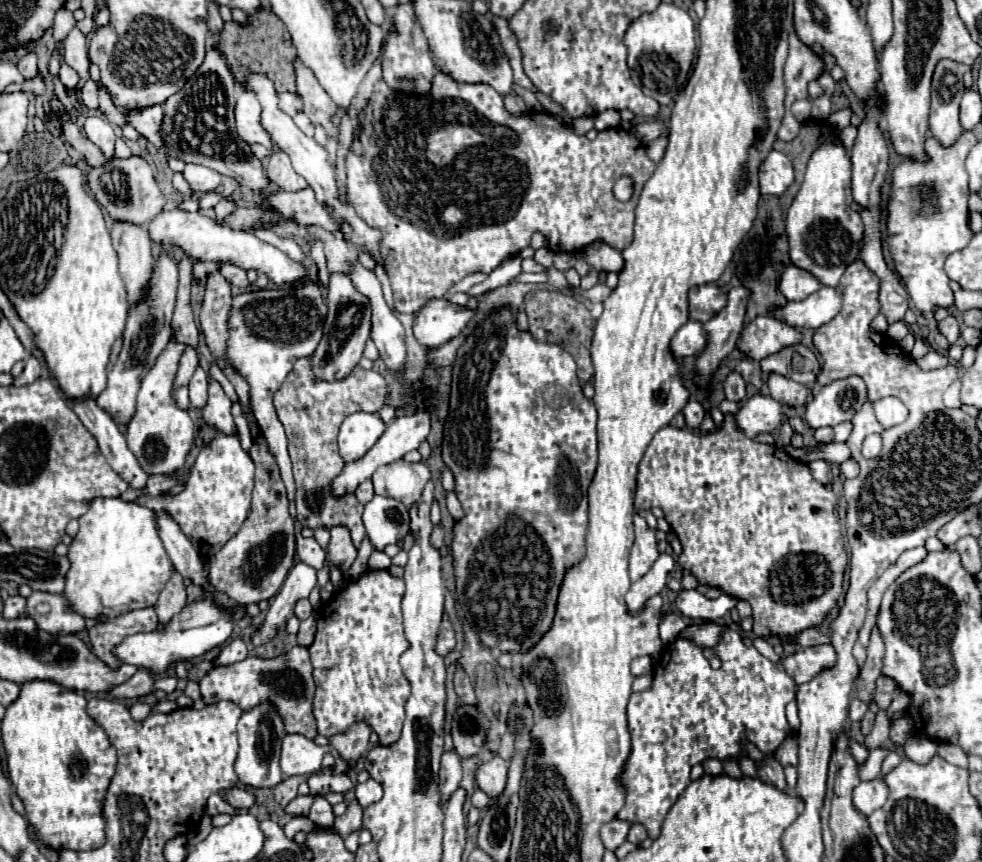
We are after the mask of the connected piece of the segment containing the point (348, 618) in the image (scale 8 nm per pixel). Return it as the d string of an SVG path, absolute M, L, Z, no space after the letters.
M366 570L356 580L348 582L342 590L338 590L330 602L324 602L318 610L318 630L312 642L310 658L314 666L314 682L316 694L312 700L314 716L318 722L318 734L330 738L332 734L340 734L340 730L348 730L356 718L364 718L368 726L378 734L380 746L390 746L400 738L402 722L404 722L404 706L408 702L410 686L400 670L400 656L408 650L408 640L402 628L402 612L400 602L404 596L404 580L390 576L388 570Z

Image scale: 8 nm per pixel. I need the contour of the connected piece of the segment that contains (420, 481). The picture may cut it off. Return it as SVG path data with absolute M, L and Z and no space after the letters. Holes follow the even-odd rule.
M406 460L380 466L372 476L374 492L377 495L394 498L408 508L420 498L422 488L428 480L430 480L430 470L424 462L412 464ZM386 480L390 480L390 484L386 484Z

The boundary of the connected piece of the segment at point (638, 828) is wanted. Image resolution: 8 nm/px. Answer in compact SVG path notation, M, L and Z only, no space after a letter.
M632 824L630 834L628 834L628 840L630 840L632 844L642 844L642 842L646 842L646 838L648 838L648 834L646 834L644 826L642 826L642 824Z

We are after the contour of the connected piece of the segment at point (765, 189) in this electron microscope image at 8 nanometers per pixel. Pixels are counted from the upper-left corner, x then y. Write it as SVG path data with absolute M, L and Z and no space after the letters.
M772 150L768 158L760 164L760 192L762 194L784 194L794 182L792 162L782 154Z

